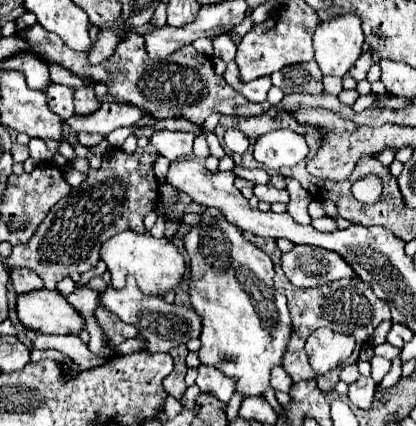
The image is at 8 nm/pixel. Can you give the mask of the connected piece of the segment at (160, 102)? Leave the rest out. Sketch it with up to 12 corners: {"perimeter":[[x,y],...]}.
{"perimeter":[[39,23],[17,33],[31,51],[155,119],[201,125],[211,113],[259,115],[187,45],[147,57],[123,39],[99,65]]}

